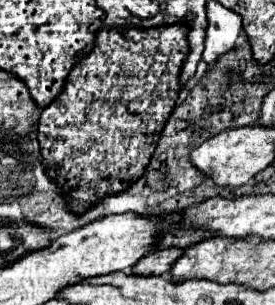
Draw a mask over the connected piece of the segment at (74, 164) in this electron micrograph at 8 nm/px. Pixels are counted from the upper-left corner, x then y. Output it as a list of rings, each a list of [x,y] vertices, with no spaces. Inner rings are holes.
[[[165,24],[155,28],[121,28],[123,40],[109,40],[109,28],[97,32],[95,48],[71,70],[63,92],[43,108],[39,118],[41,164],[51,180],[71,194],[71,210],[81,214],[107,194],[125,192],[143,176],[159,134],[171,116],[177,92],[181,90],[181,66],[189,54],[189,28],[185,24]]]

